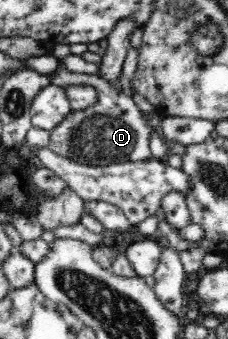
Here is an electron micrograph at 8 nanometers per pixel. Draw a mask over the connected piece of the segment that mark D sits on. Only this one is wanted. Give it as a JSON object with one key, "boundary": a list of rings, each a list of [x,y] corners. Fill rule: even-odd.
{"boundary":[[[61,66],[53,85],[65,88],[67,85],[89,85],[95,88],[97,99],[89,108],[71,110],[55,128],[49,130],[48,150],[78,164],[108,166],[123,162],[147,161],[152,159],[149,149],[149,126],[139,113],[129,93],[120,92],[97,75],[75,74]]]}

